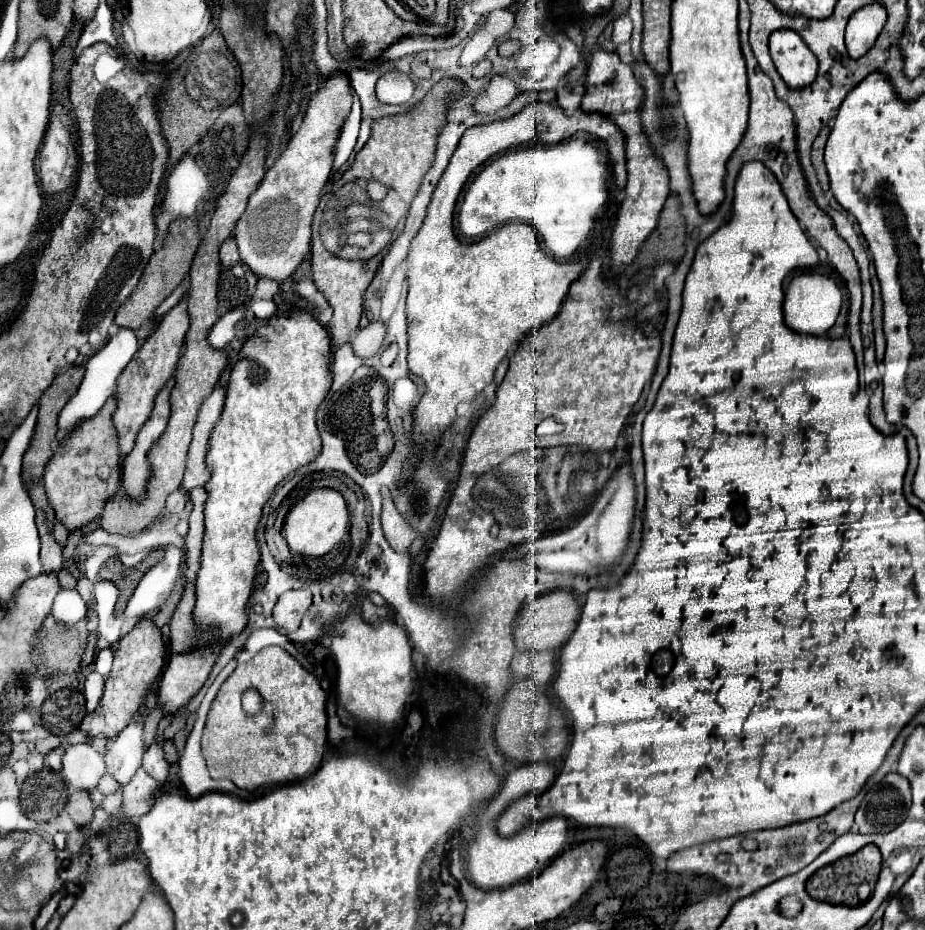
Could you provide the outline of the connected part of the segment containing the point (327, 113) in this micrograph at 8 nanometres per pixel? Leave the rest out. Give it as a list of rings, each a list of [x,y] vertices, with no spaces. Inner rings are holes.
[[[333,75],[325,79],[315,95],[311,95],[307,111],[303,115],[303,121],[299,129],[291,135],[285,151],[275,159],[273,167],[267,169],[261,185],[257,191],[249,197],[249,205],[235,227],[235,239],[239,245],[241,261],[251,267],[251,271],[259,277],[285,281],[295,273],[295,269],[301,265],[301,261],[307,257],[311,247],[311,223],[315,209],[321,199],[321,191],[329,181],[329,171],[333,167],[333,149],[339,139],[341,127],[351,111],[351,87],[349,79],[345,75]]]

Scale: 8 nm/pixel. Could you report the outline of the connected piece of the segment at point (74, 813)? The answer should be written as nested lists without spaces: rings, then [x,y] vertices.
[[[75,791],[75,793],[69,795],[69,803],[67,803],[65,811],[73,819],[73,823],[79,829],[83,829],[83,827],[89,827],[89,823],[93,819],[95,805],[93,805],[93,801],[91,801],[91,797],[89,797],[87,791]]]

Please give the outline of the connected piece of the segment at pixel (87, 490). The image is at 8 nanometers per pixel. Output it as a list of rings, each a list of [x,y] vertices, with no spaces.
[[[111,397],[109,403],[93,419],[81,423],[67,441],[59,443],[45,467],[43,485],[49,505],[55,511],[55,519],[63,523],[69,531],[77,531],[91,521],[99,521],[105,503],[119,493],[121,471],[117,435],[111,421],[113,411],[115,397]]]

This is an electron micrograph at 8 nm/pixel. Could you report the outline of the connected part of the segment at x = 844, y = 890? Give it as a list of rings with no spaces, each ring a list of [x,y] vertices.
[[[867,845],[863,849],[859,849],[853,855],[847,855],[823,869],[819,869],[809,881],[807,881],[807,893],[813,899],[819,901],[827,901],[827,903],[841,903],[841,905],[859,905],[859,897],[857,897],[857,887],[867,881],[871,887],[877,883],[881,871],[881,851],[875,845]]]

